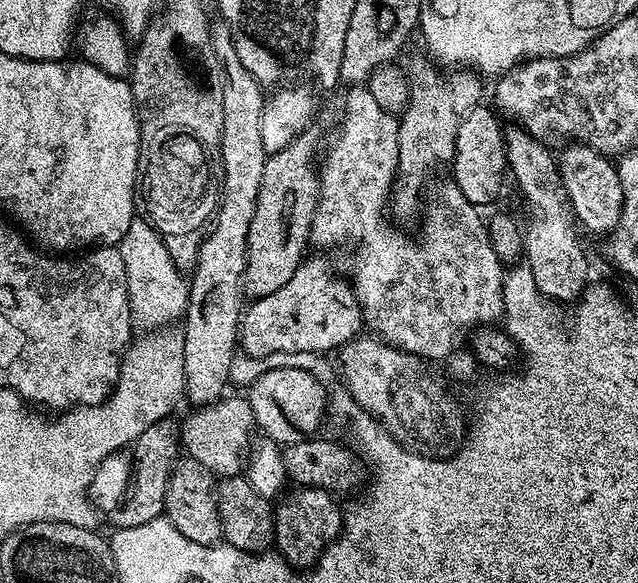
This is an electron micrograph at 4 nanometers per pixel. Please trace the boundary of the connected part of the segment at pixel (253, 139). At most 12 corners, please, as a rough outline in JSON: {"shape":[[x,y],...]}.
{"shape":[[209,29],[223,70],[221,200],[199,241],[181,325],[185,397],[232,380],[257,211],[265,95],[231,30]]}

